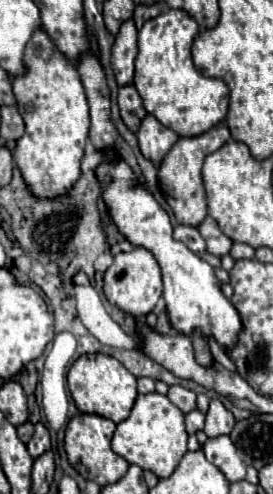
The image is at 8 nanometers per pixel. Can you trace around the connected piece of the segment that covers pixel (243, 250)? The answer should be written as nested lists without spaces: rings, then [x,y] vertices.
[[[234,242],[232,248],[230,248],[230,256],[234,260],[240,260],[240,258],[254,258],[254,248],[248,246],[248,244],[242,244],[242,242]]]

